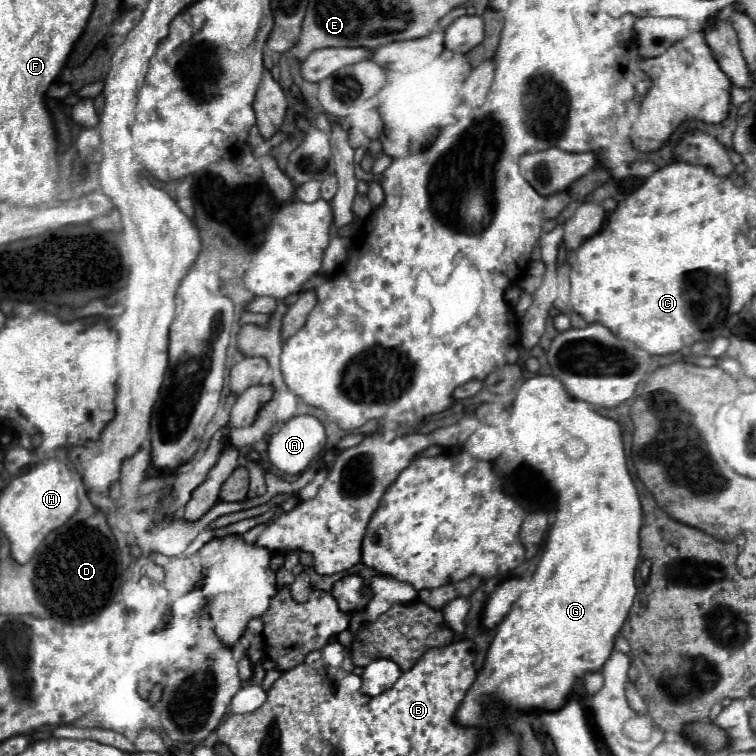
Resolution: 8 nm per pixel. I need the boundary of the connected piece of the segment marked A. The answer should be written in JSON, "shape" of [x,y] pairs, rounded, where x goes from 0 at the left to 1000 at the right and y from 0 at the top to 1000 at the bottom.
{"shape":[[[399,548],[378,556],[354,579],[354,608],[376,627],[402,624],[431,590],[431,571],[421,553]]]}

